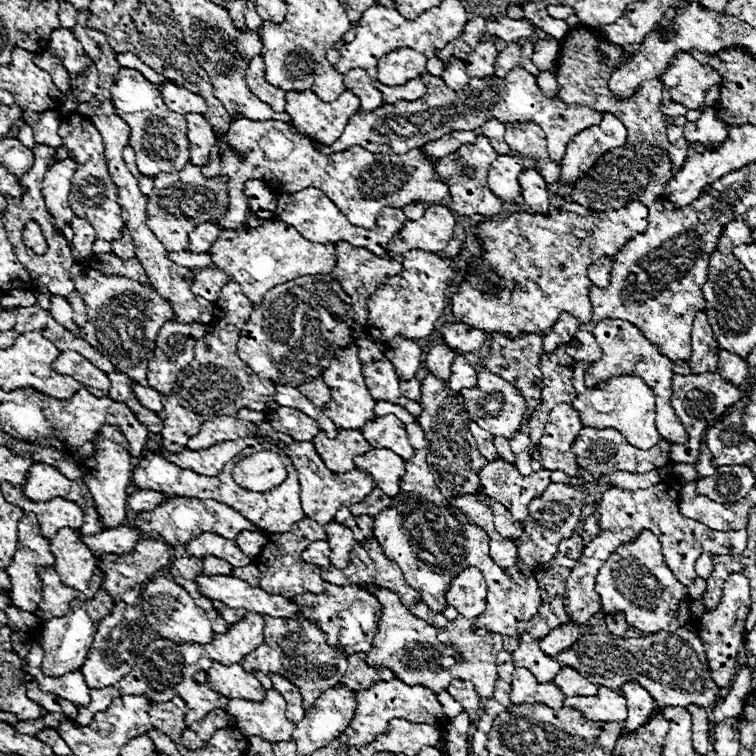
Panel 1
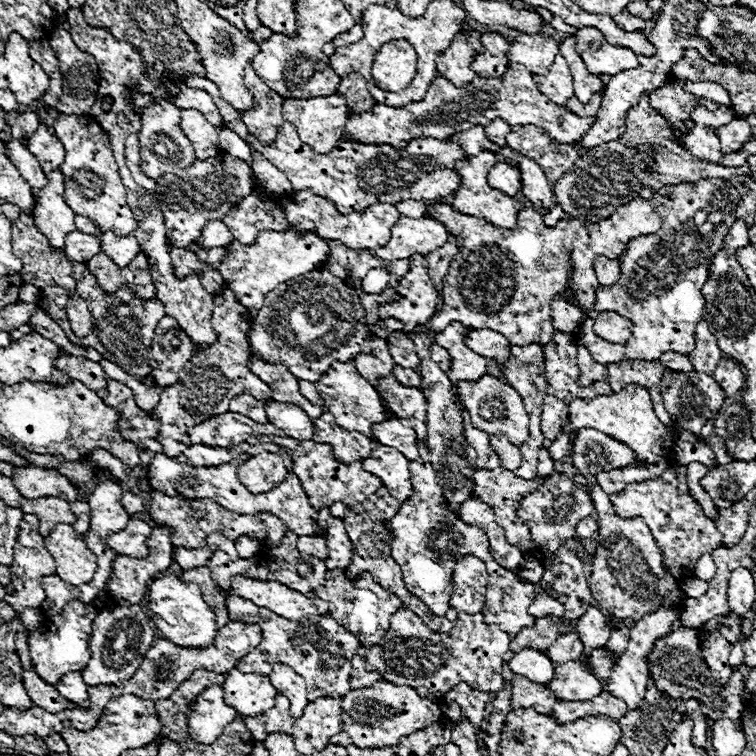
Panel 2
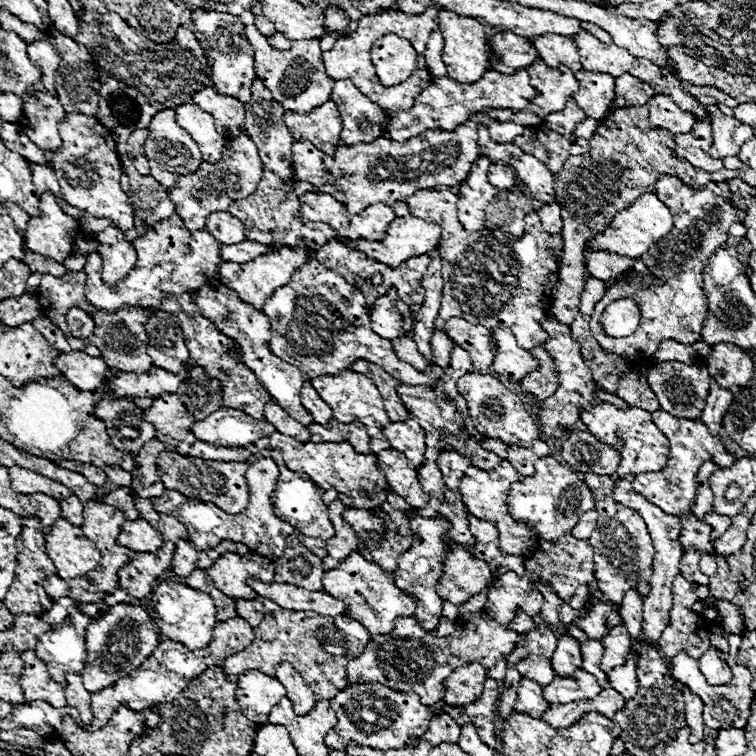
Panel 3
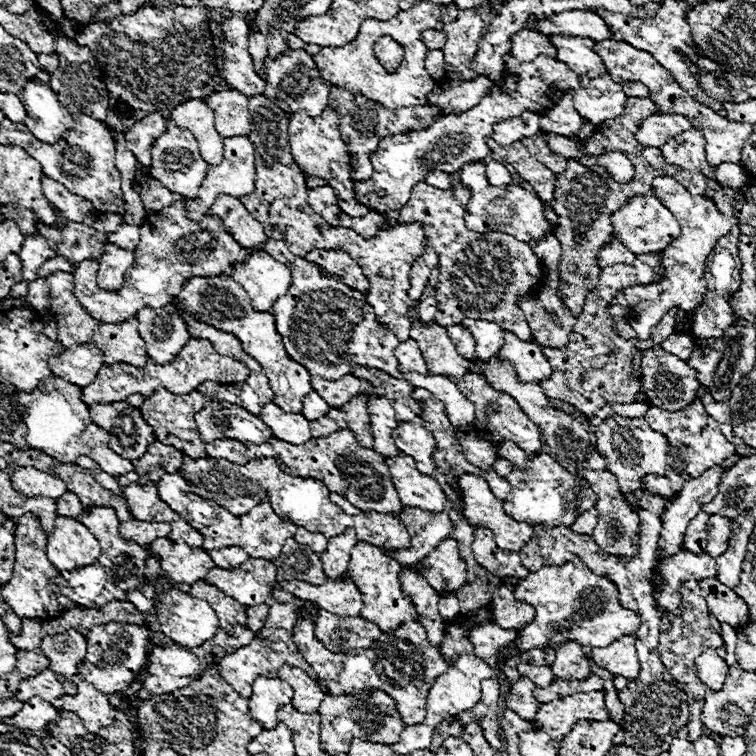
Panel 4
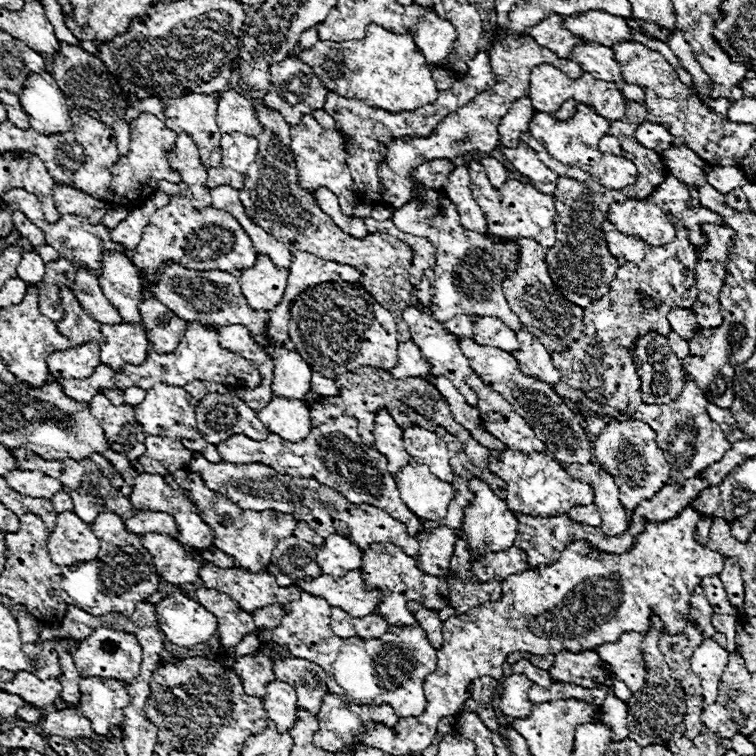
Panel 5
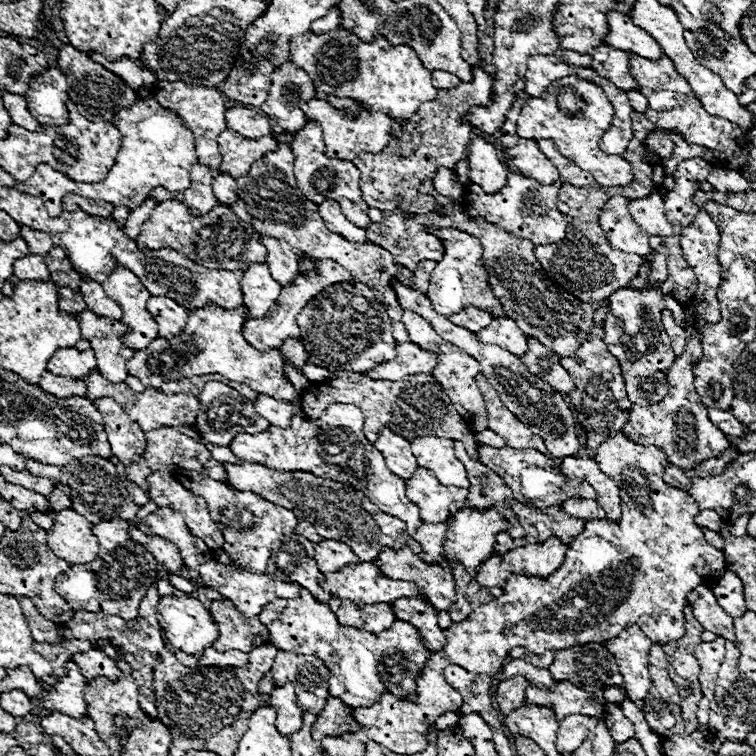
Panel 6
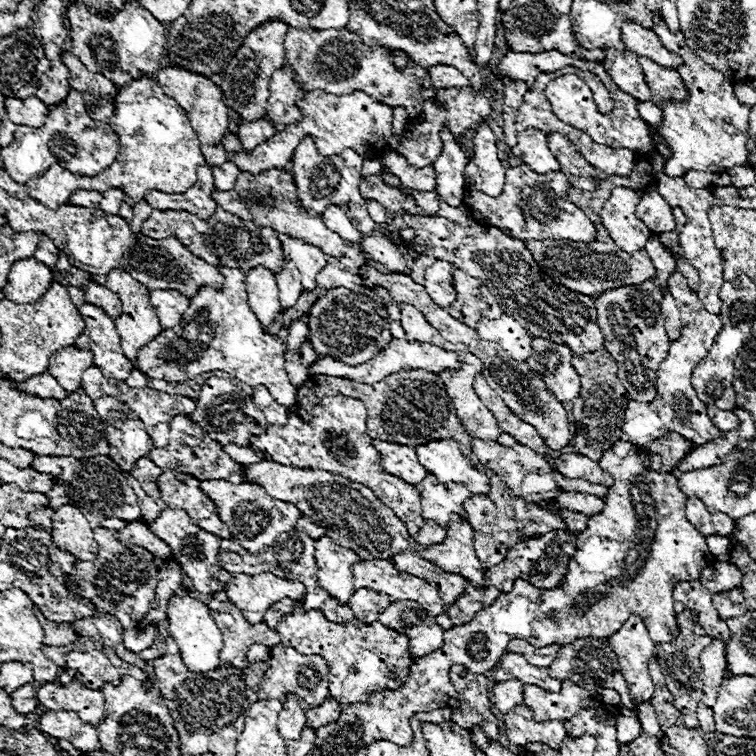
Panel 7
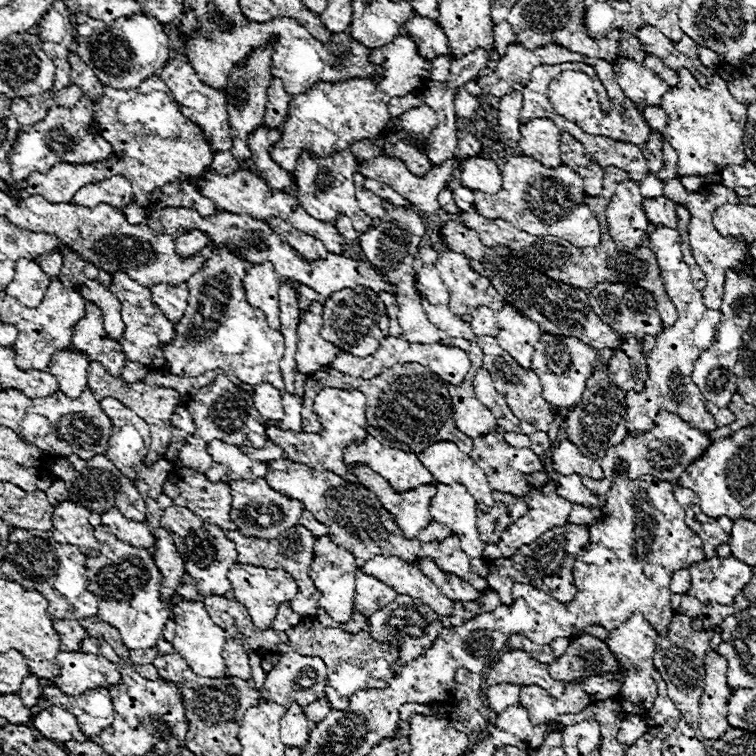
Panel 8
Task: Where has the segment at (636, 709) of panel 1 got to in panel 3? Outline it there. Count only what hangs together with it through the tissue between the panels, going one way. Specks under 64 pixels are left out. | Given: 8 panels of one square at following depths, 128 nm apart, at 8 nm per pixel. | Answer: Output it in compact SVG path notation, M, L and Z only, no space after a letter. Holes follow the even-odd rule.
M628 474L622 480L616 480L616 488L612 492L614 492L616 502L620 502L620 504L624 504L624 506L628 506L632 510L638 510L638 514L644 518L644 522L648 526L648 532L652 534L652 544L654 544L652 566L654 568L652 568L652 578L650 578L650 592L648 592L646 600L644 600L644 630L642 630L642 638L658 644L660 642L660 634L668 624L668 610L672 606L672 580L678 574L678 564L680 564L680 558L682 558L682 552L684 552L684 548L680 546L680 540L678 540L682 518L674 516L674 514L664 514L658 506L652 506L648 500L644 500L644 496L638 494L632 488L630 476L632 474ZM632 650L628 656L628 662L624 666L618 666L616 670L608 672L610 686L618 690L624 698L634 698L638 690L638 678L636 678L636 652Z

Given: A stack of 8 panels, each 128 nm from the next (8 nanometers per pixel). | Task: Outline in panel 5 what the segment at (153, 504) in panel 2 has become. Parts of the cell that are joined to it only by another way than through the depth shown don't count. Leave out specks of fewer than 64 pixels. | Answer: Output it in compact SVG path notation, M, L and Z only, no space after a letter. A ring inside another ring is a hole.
M176 470L172 474L166 474L164 478L172 488L184 492L198 506L204 522L208 522L214 530L214 546L218 550L222 550L226 556L234 558L234 568L248 570L252 574L264 570L270 564L272 550L276 548L276 544L282 538L292 536L292 532L296 528L298 520L292 514L284 514L284 512L276 512L276 510L262 510L262 512L240 510L230 498L208 490L208 486L204 486L204 480L198 474L192 474L186 470Z

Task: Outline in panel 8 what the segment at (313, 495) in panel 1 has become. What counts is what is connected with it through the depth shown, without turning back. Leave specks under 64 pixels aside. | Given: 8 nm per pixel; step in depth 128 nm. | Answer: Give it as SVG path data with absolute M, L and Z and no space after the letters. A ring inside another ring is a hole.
M324 388L318 392L314 398L314 412L320 416L320 422L324 426L322 432L318 434L308 434L308 432L290 432L282 428L268 428L266 438L274 444L278 444L284 450L284 456L288 460L312 466L316 470L332 470L334 474L348 474L348 466L342 462L342 448L354 440L364 440L366 438L366 396L360 394L358 390L340 390L340 388ZM358 466L352 470L360 478L362 486L368 486L376 498L380 498L382 506L394 516L396 524L400 526L404 538L416 538L416 534L432 522L430 516L430 500L436 494L436 486L418 486L410 492L398 494L388 480L384 480L380 474L370 470L368 466Z

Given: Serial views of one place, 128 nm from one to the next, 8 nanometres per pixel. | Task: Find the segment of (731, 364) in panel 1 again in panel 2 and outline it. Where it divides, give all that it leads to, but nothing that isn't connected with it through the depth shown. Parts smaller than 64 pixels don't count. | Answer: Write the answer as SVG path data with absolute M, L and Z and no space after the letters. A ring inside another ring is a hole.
M720 360L712 376L716 378L716 382L720 382L720 388L724 390L726 400L734 398L744 384L742 366L738 362L732 362L732 360Z

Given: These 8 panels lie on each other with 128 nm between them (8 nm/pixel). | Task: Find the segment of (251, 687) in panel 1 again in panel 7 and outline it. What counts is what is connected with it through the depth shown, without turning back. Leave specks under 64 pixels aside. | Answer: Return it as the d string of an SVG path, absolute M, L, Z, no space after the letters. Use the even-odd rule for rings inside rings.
M294 694L288 696L284 702L284 710L278 716L278 730L284 740L296 740L300 738L302 730L306 726L306 714L298 704L298 698Z

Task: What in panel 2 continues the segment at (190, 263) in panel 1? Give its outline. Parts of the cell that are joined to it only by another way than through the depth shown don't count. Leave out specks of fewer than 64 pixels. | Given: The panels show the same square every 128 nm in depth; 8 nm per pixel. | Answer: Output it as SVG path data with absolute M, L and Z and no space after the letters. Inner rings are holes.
M216 248L216 250L204 250L204 252L198 252L200 260L208 262L210 266L216 266L216 264L224 258L224 254L226 254L226 248Z

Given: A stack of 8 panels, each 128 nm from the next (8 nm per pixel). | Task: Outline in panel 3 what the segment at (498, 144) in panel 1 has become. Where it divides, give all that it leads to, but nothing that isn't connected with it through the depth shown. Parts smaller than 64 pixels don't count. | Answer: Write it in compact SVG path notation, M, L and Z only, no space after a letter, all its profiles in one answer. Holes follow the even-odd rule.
M492 122L492 124L488 126L490 138L492 138L494 142L500 142L500 144L512 142L512 138L524 134L524 130L526 130L526 126L516 126L514 122Z

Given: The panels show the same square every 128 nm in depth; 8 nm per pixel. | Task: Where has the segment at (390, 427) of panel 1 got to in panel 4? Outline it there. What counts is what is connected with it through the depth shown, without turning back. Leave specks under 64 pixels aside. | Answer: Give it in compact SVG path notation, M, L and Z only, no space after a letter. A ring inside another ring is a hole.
M400 422L398 428L392 432L394 444L400 452L412 456L418 464L418 470L436 476L438 468L434 464L434 452L436 452L436 440L432 432L428 432L422 424L416 422Z

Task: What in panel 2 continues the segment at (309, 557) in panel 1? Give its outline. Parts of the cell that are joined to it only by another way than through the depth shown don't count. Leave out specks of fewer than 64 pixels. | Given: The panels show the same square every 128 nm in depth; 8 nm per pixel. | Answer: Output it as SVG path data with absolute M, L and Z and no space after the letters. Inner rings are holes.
M300 536L298 538L298 550L312 554L316 558L322 558L322 560L328 558L328 544L322 536Z

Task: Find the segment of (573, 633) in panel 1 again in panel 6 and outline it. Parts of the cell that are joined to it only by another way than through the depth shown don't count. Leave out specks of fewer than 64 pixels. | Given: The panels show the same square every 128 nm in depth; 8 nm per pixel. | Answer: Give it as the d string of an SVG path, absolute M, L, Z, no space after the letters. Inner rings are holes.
M592 642L592 646L572 646L572 650L558 650L548 670L552 678L568 680L588 692L592 692L592 686L624 688L616 660L608 654L608 648L598 642Z

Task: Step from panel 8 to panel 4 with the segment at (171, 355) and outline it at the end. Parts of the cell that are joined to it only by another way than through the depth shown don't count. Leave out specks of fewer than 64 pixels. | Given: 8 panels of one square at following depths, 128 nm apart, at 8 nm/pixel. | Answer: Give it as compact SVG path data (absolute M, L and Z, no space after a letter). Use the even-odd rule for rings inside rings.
M190 338L184 344L184 350L180 350L180 354L174 358L174 362L168 364L156 364L152 360L146 362L144 368L136 368L136 366L128 366L128 364L106 364L104 368L100 368L100 374L96 376L96 382L92 382L90 386L80 388L84 394L84 402L88 406L98 404L98 402L120 402L126 400L130 394L152 394L158 388L166 388L174 394L188 394L190 390L198 388L204 380L214 380L220 384L240 384L244 382L244 378L248 378L250 370L244 362L238 362L230 356L220 356L212 344L204 338Z

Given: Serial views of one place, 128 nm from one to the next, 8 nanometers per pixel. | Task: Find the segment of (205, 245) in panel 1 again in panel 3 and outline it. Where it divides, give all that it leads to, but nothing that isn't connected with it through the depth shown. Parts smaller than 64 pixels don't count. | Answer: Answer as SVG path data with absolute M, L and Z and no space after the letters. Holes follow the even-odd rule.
M226 210L210 214L206 220L206 228L222 244L238 244L246 240L244 224L240 222L240 218L228 214Z

